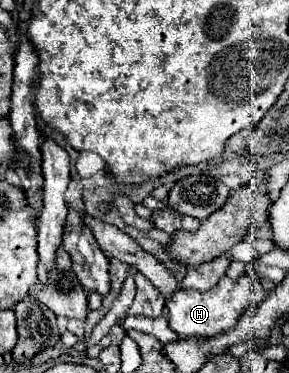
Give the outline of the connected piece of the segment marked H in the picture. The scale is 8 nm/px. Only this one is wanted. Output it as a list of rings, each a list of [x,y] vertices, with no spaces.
[[[247,273],[237,279],[231,279],[225,275],[219,279],[215,289],[213,291],[209,289],[207,293],[179,289],[171,297],[171,301],[167,301],[169,325],[179,333],[181,339],[195,337],[195,335],[213,337],[217,333],[225,333],[225,331],[233,329],[233,325],[237,325],[237,321],[241,319],[241,313],[245,313],[245,309],[249,309],[253,305],[259,305],[261,301],[265,301],[265,297],[267,297],[267,291],[259,283],[259,279],[255,279]]]

